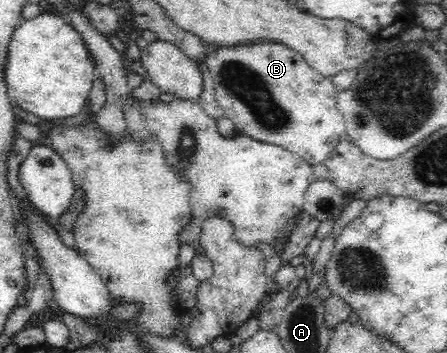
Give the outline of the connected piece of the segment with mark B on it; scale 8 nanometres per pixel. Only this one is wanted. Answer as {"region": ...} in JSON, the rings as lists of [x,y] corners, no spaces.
{"region":[[[258,41],[256,44],[236,48],[218,48],[210,52],[205,61],[214,79],[215,100],[224,116],[236,125],[239,134],[263,144],[280,146],[316,166],[325,162],[325,158],[340,143],[340,137],[346,133],[344,119],[337,109],[339,92],[330,79],[313,70],[298,52],[277,44],[276,41]]]}

